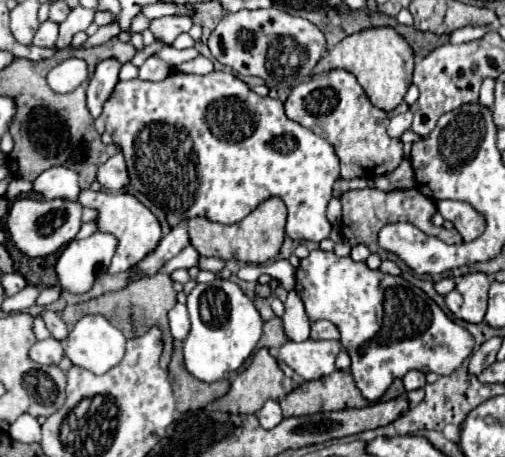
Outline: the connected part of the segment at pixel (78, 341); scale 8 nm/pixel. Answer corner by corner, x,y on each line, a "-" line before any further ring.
104,316
80,318
66,338
66,356
74,366
104,374
124,356
124,334

